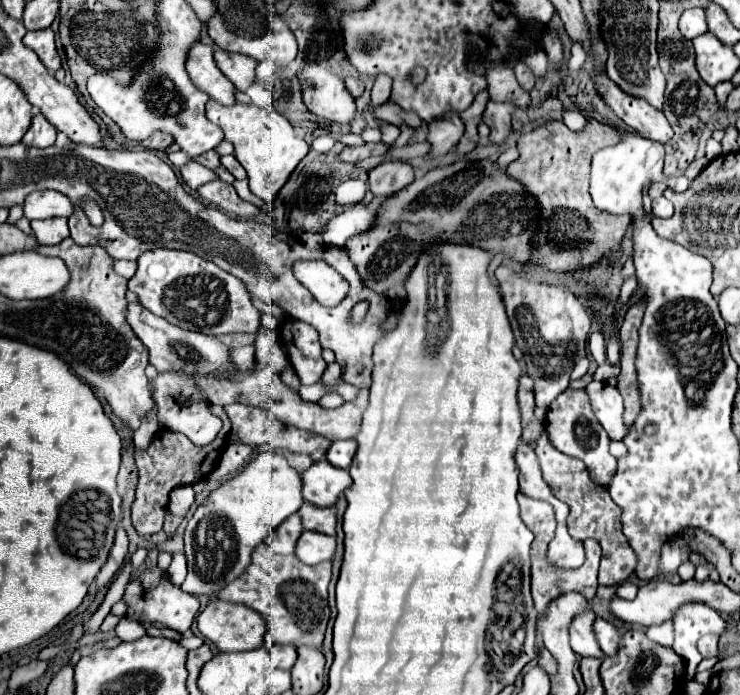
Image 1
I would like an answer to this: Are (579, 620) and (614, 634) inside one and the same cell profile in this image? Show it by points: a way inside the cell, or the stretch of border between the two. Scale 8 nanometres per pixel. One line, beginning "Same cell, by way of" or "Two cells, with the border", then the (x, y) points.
Two cells, with the border (597, 617), (593, 624), (594, 635), (605, 656)

